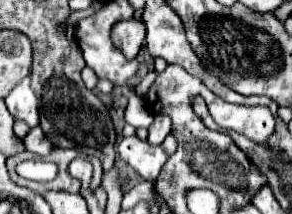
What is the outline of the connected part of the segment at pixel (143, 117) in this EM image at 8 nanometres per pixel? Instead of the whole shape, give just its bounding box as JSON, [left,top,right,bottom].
[126,96,154,128]

